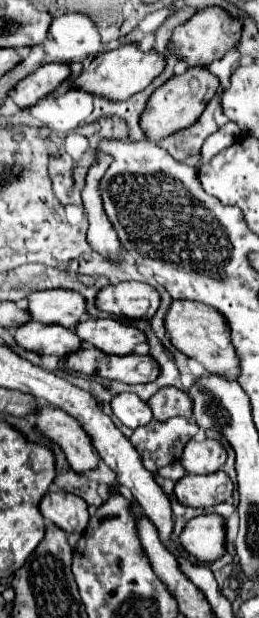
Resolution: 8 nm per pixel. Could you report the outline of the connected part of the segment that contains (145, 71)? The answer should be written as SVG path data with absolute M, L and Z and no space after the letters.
M128 43L118 49L110 49L102 53L100 57L94 57L88 69L84 69L74 81L72 87L82 89L90 95L104 97L108 101L124 101L130 95L138 93L140 89L148 87L154 77L160 75L160 69L164 69L164 61L160 61L160 53L152 51L140 51L136 45Z

